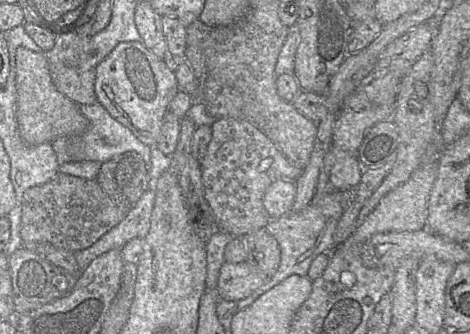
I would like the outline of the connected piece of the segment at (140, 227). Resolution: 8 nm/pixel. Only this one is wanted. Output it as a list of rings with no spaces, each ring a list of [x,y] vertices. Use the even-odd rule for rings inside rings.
[[[147,190],[121,222],[90,247],[74,252],[80,271],[95,258],[112,249],[122,248],[131,239],[144,238],[150,229],[154,202],[155,190]]]

